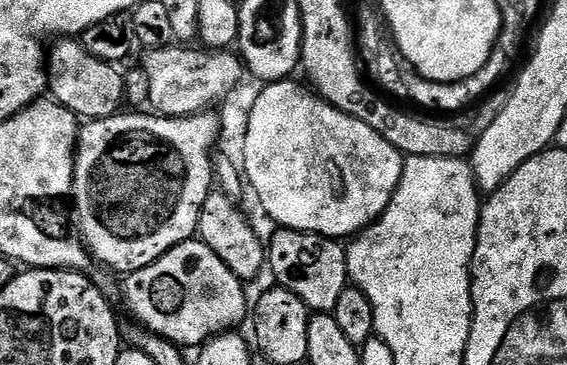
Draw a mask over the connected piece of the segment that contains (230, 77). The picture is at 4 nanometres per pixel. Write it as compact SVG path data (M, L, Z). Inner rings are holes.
M171 46L156 48L145 53L150 99L149 107L159 116L177 118L179 116L194 116L197 112L205 112L222 103L222 100L234 87L244 80L244 65L237 55L230 50L201 50L197 52L194 46Z

